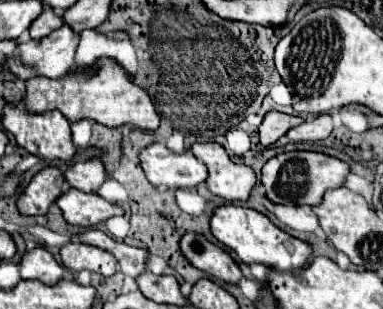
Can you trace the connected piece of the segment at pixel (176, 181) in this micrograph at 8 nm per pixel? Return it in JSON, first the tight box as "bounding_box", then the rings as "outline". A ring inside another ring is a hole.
{"bounding_box":[140,143,208,189],"outline":[[[152,143],[150,147],[146,147],[140,153],[140,161],[142,161],[142,169],[148,177],[148,181],[158,187],[158,189],[192,189],[200,183],[206,181],[208,169],[202,161],[198,161],[190,151],[178,155],[178,153],[170,153],[162,143]]]}

